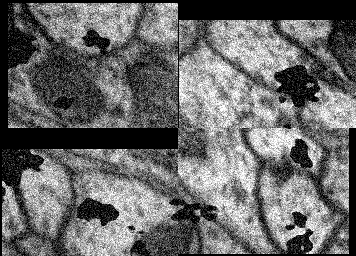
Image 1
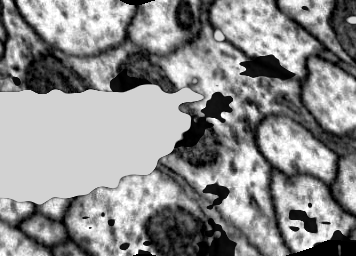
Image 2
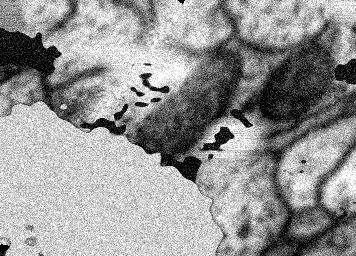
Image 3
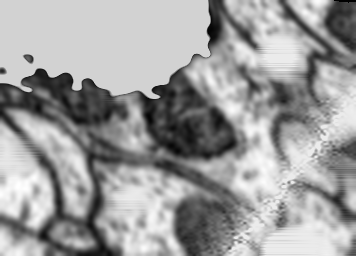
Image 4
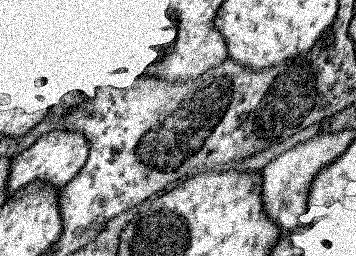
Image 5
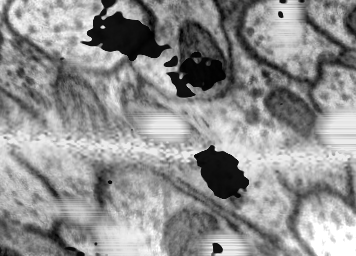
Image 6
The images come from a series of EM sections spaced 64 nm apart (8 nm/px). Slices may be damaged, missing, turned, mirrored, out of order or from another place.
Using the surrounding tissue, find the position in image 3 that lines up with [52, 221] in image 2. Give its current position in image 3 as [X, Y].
[308, 214]

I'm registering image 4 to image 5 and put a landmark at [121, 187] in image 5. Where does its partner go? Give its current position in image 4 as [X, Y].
[251, 180]

